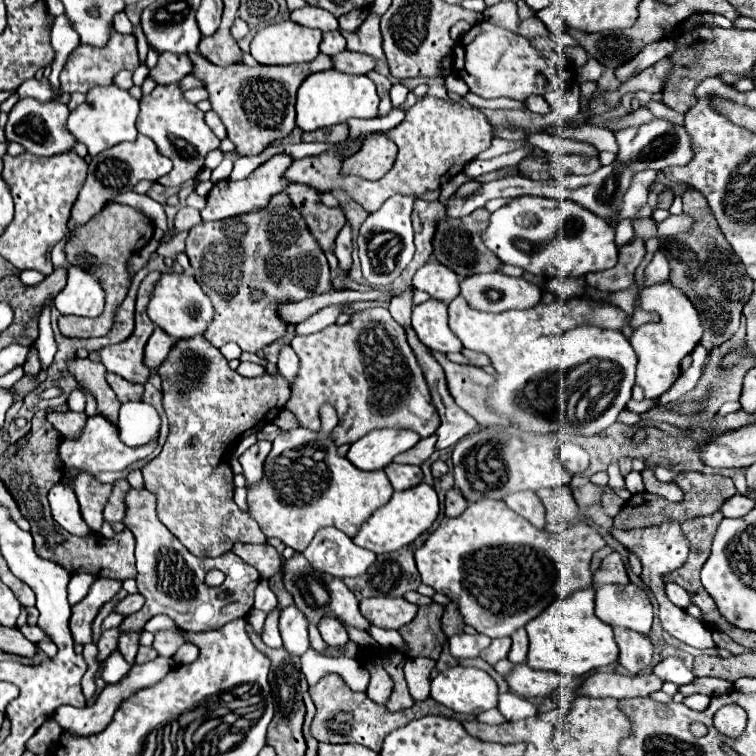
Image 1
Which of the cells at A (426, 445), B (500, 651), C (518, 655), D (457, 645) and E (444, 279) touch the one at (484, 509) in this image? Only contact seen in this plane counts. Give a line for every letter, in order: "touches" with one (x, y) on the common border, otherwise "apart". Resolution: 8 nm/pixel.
A: apart
B: touches (501, 636)
C: touches (517, 630)
D: touches (485, 635)
E: apart

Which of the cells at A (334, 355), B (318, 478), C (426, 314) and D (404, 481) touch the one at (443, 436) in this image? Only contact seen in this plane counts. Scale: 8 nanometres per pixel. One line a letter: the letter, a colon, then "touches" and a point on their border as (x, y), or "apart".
A: touches (419, 364)
B: apart
C: touches (419, 339)
D: apart

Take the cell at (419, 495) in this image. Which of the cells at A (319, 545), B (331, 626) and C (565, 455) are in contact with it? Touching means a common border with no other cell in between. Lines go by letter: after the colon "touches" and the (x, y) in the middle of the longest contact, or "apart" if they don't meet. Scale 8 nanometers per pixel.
A: touches (363, 547)
B: apart
C: apart

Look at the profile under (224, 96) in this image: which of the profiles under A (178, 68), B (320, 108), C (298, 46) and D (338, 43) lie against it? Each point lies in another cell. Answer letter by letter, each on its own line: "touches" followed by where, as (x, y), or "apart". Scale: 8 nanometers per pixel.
A: touches (192, 63)
B: touches (300, 86)
C: touches (290, 64)
D: touches (325, 54)

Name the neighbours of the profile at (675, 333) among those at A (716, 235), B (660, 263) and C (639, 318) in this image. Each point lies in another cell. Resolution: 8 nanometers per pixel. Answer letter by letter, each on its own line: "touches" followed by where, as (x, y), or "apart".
A: touches (692, 305)
B: touches (655, 283)
C: touches (647, 312)

